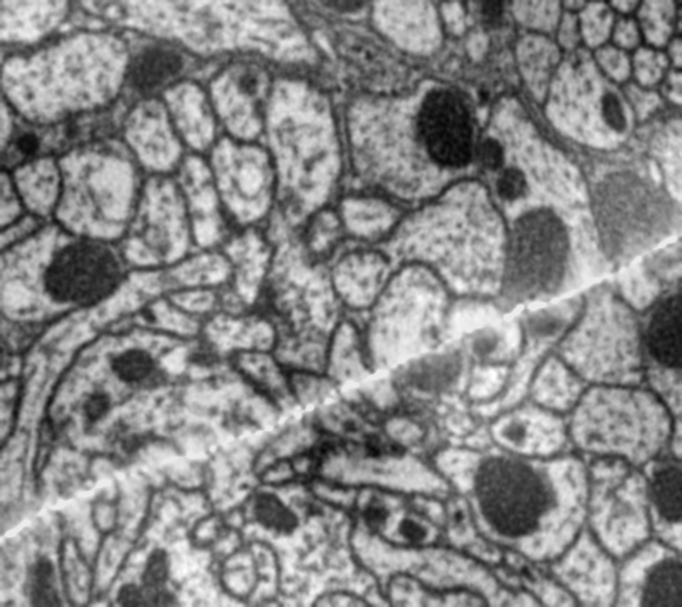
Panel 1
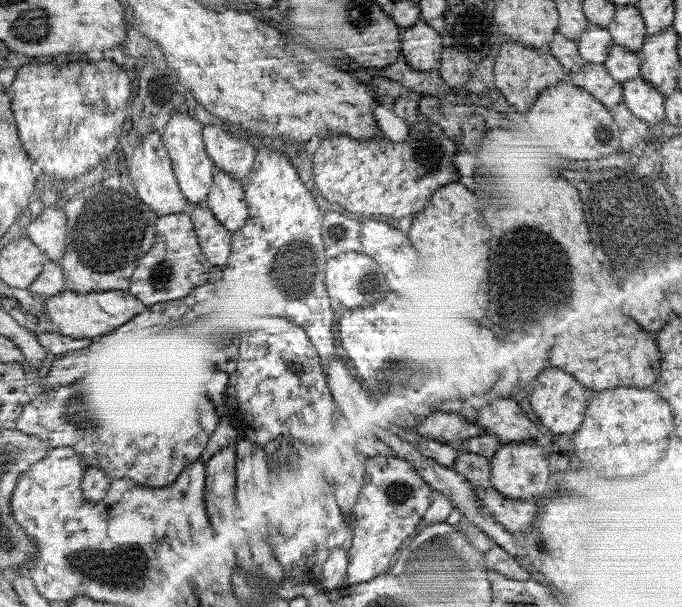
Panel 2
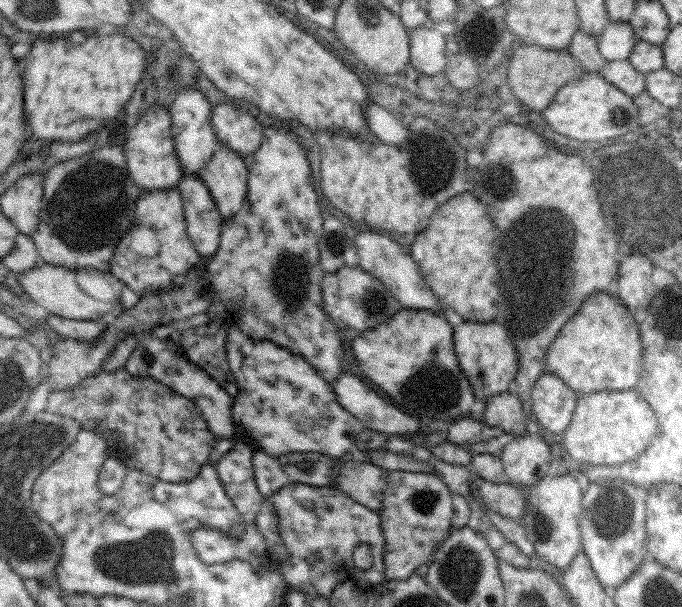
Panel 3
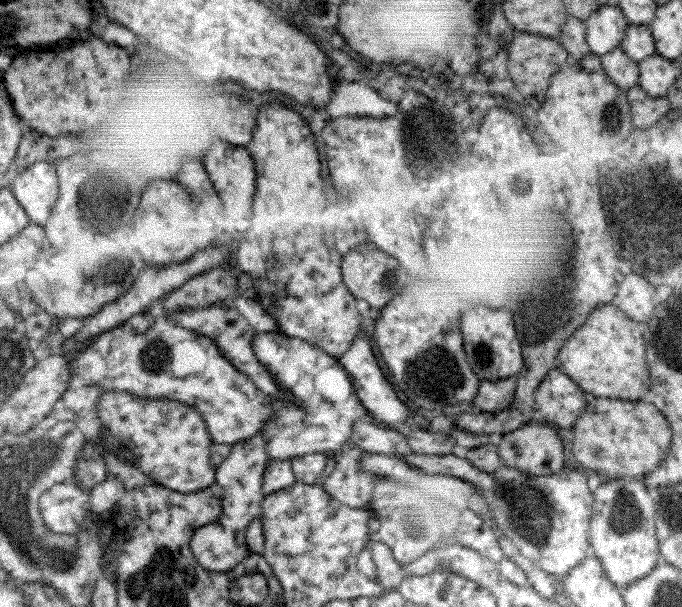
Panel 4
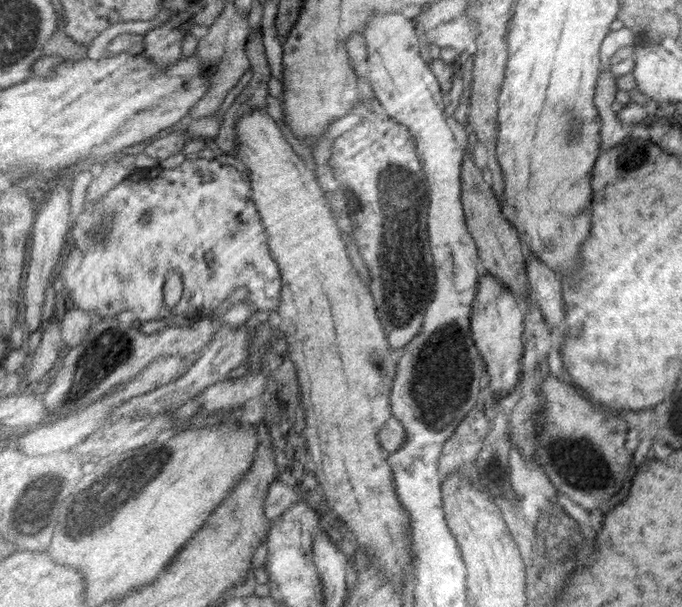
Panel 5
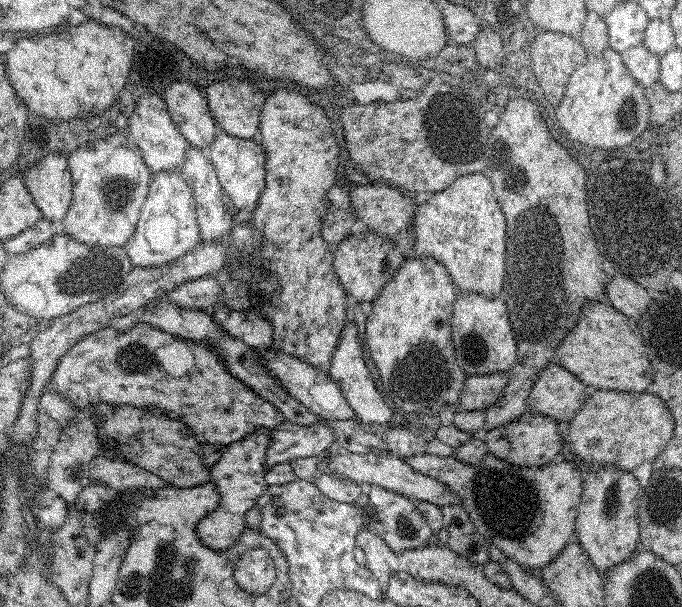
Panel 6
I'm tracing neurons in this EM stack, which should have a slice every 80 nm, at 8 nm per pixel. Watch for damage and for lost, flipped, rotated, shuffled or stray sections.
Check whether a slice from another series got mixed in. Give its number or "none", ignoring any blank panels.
5

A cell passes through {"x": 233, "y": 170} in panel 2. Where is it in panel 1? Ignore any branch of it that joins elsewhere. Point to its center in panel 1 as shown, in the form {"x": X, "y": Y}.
{"x": 239, "y": 94}

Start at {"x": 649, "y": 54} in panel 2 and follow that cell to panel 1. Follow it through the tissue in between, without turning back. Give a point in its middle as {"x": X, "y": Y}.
{"x": 657, "y": 15}

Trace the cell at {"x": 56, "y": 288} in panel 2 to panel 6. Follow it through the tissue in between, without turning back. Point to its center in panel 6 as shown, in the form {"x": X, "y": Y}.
{"x": 44, "y": 233}

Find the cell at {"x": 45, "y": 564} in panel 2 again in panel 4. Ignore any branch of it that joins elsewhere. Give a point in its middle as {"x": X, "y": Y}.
{"x": 146, "y": 539}

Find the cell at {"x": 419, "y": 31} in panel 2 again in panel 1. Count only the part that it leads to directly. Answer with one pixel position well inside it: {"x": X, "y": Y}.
{"x": 453, "y": 12}

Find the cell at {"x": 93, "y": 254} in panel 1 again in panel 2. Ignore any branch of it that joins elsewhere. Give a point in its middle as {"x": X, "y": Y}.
{"x": 80, "y": 316}

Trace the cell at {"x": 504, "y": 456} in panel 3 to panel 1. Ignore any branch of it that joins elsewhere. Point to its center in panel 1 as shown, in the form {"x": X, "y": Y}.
{"x": 535, "y": 432}

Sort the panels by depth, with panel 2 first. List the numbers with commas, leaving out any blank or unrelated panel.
2, 3, 4, 6, 1

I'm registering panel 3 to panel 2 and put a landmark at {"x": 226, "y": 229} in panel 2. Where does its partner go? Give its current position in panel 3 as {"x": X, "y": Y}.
{"x": 219, "y": 216}

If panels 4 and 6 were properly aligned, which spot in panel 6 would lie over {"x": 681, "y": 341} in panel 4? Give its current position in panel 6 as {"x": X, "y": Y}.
{"x": 681, "y": 342}

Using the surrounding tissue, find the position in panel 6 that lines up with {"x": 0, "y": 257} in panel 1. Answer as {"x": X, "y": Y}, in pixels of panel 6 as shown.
{"x": 12, "y": 259}

